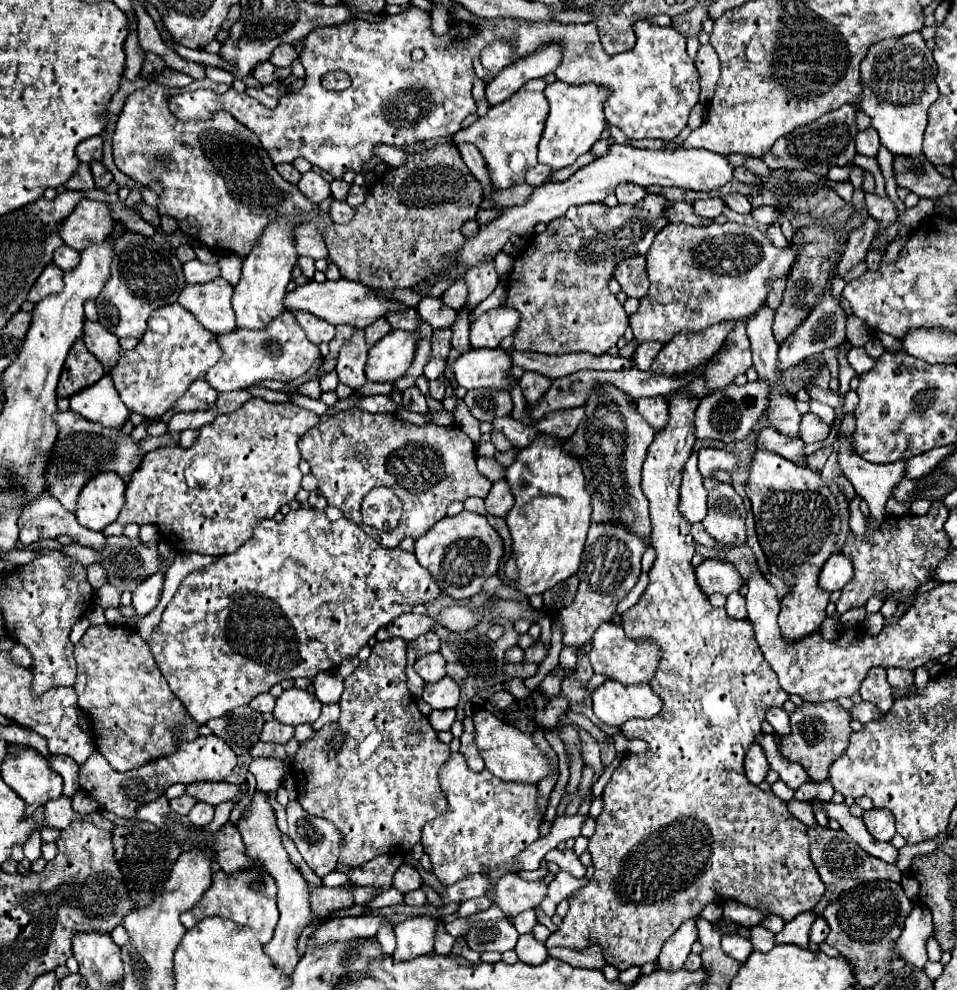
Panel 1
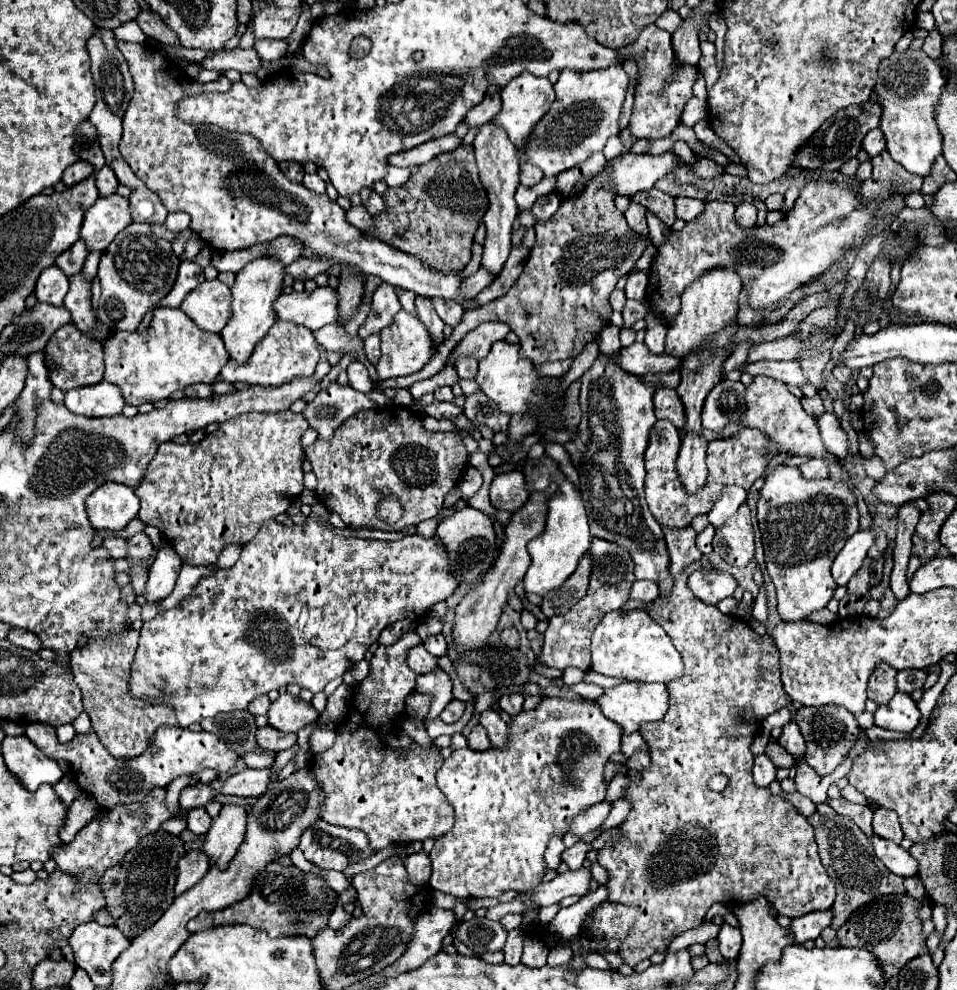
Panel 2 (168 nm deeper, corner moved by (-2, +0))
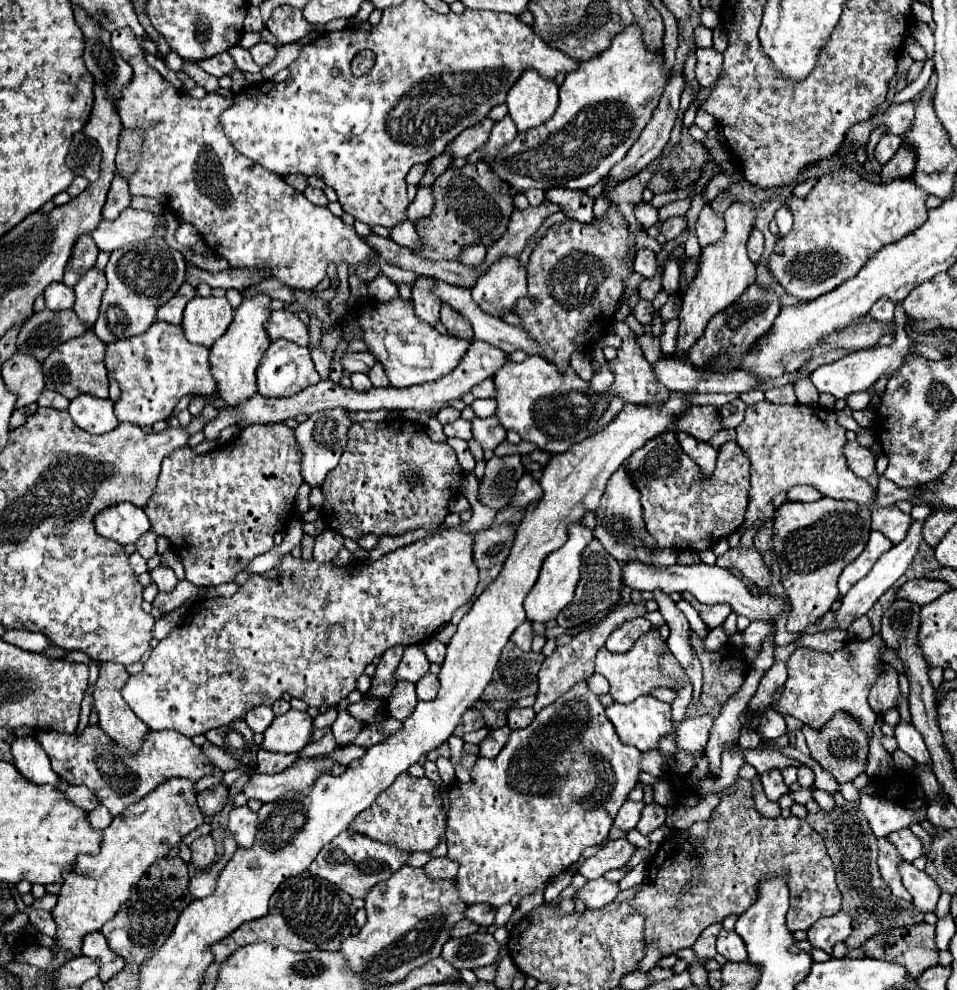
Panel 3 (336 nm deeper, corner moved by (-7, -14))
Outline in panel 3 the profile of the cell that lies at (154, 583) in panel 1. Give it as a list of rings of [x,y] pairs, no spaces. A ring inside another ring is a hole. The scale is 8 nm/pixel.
[[[157,566],[155,570],[151,570],[151,578],[155,580],[155,584],[161,592],[171,592],[177,584],[175,572],[171,568],[165,568],[165,566]]]

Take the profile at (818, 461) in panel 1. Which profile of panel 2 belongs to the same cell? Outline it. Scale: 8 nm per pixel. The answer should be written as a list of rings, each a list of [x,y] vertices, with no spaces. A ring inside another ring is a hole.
[[[810,458],[800,466],[802,476],[806,478],[826,478],[828,476],[828,462],[824,458]]]

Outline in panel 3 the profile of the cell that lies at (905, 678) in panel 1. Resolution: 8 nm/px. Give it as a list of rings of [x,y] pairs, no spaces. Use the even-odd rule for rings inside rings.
[[[897,724],[895,726],[895,738],[899,742],[899,748],[907,756],[911,756],[919,766],[933,766],[929,750],[923,742],[923,736],[911,724]]]

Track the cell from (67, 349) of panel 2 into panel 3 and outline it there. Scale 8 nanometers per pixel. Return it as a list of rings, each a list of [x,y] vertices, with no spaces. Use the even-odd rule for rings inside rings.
[[[91,328],[87,330],[87,334],[63,342],[43,362],[45,388],[63,394],[69,400],[73,400],[79,394],[93,394],[99,398],[107,398],[109,380],[107,380],[107,370],[103,366],[103,356],[105,356],[105,344],[93,334]]]

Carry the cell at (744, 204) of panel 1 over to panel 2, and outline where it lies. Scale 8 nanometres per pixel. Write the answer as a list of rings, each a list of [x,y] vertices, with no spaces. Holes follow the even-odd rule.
[[[742,202],[736,206],[736,222],[744,228],[750,228],[756,224],[756,206],[750,202]]]

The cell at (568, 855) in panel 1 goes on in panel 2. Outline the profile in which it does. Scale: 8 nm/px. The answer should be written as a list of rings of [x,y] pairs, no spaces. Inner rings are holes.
[[[576,842],[572,848],[568,848],[568,850],[562,852],[562,862],[566,862],[570,870],[580,870],[588,852],[590,852],[590,844]]]

